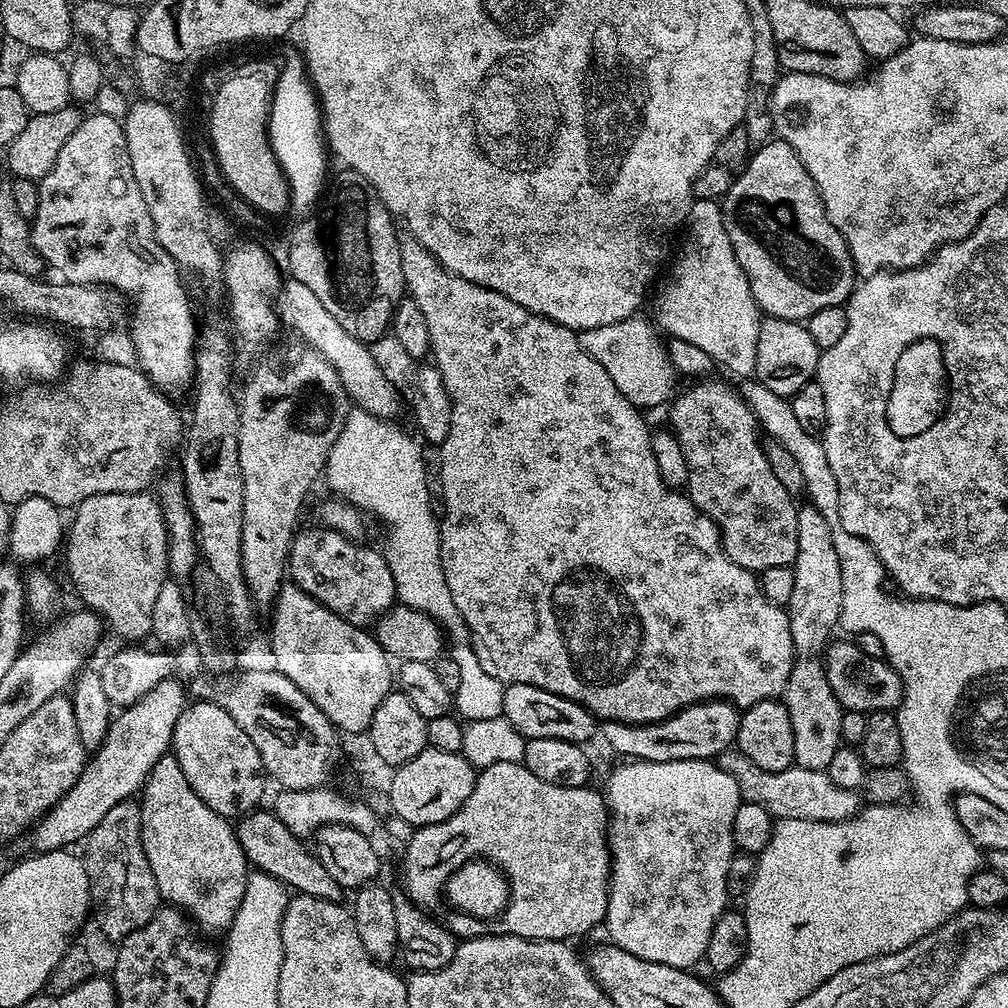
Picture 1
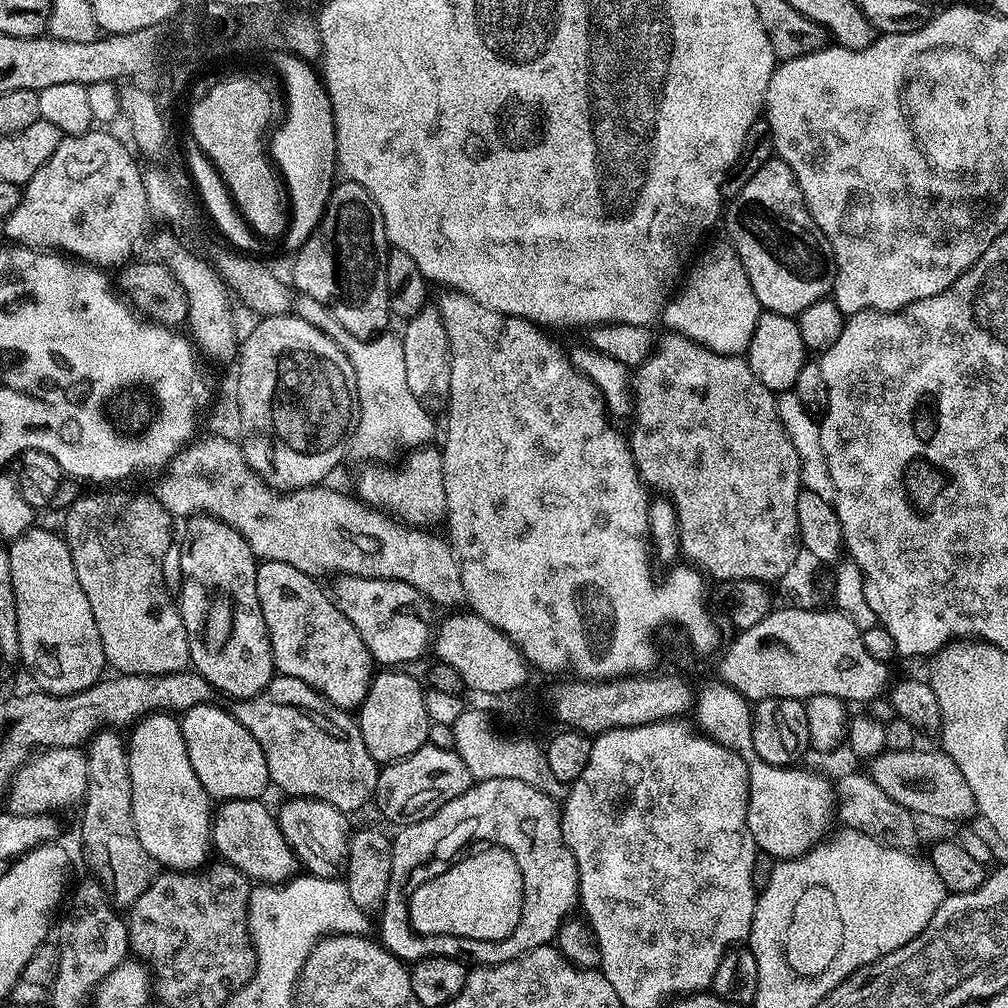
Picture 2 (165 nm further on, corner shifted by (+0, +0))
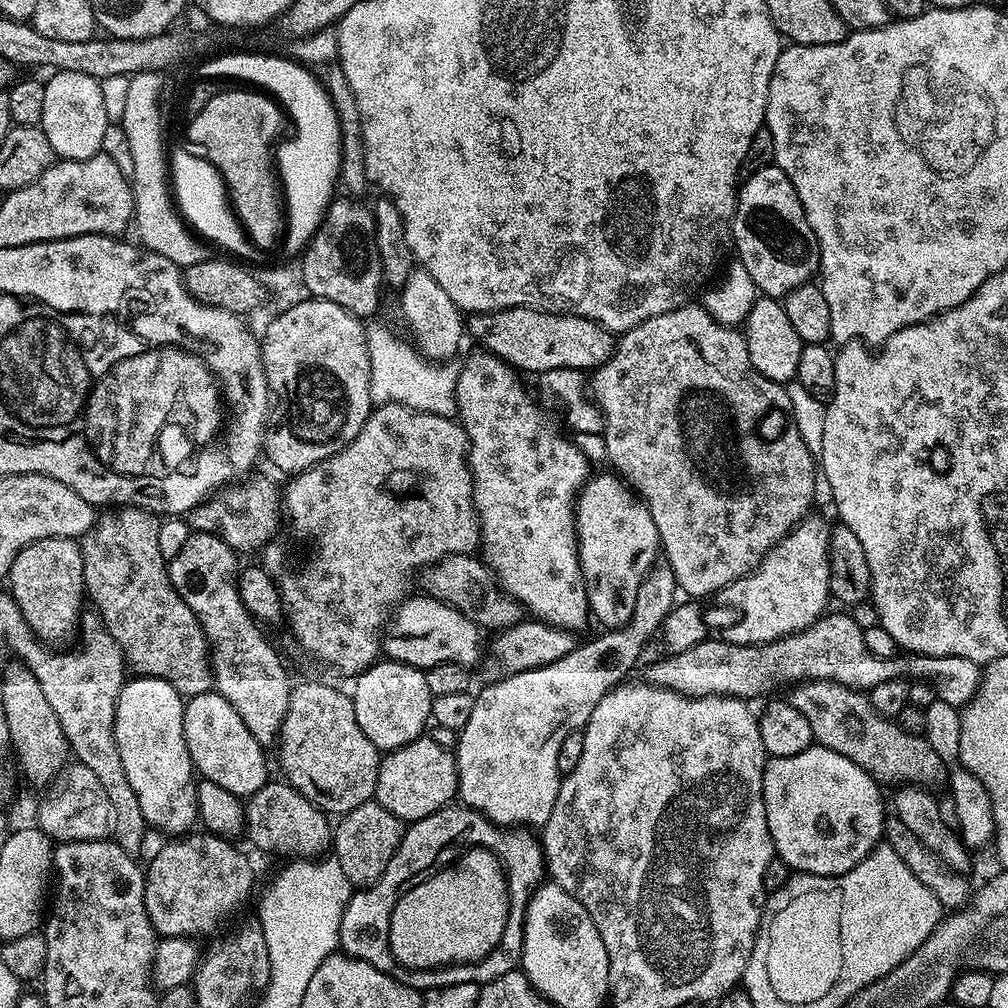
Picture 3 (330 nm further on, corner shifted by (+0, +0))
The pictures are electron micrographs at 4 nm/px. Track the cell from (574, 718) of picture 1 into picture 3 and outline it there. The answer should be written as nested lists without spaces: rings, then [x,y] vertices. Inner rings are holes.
[[[829,611],[827,614],[814,621],[806,630],[795,632],[775,640],[769,644],[729,644],[723,638],[707,638],[697,645],[682,653],[665,655],[664,660],[656,660],[653,664],[645,663],[643,679],[647,683],[659,688],[669,688],[680,692],[683,696],[737,696],[740,700],[755,701],[755,696],[764,696],[783,684],[795,686],[801,680],[833,680],[842,686],[850,686],[867,690],[874,686],[882,686],[882,682],[907,677],[909,681],[923,680],[932,685],[936,691],[936,699],[942,702],[950,702],[950,706],[963,709],[964,705],[970,703],[980,689],[980,677],[982,675],[981,665],[975,664],[970,658],[958,658],[957,656],[917,656],[915,654],[905,655],[901,658],[878,658],[866,650],[866,638],[864,629],[858,626],[858,622],[851,614],[844,616],[840,612]]]

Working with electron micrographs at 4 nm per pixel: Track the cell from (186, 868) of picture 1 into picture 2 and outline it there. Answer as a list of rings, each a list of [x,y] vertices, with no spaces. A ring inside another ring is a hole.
[[[153,712],[143,717],[131,732],[132,737],[130,735],[127,737],[126,747],[132,783],[132,813],[134,830],[138,834],[138,842],[142,842],[142,850],[146,850],[146,854],[150,854],[150,858],[157,865],[164,864],[160,866],[168,870],[190,872],[205,867],[209,859],[208,852],[213,851],[214,804],[206,794],[202,782],[198,782],[198,774],[194,774],[194,766],[190,766],[190,754],[182,738],[179,719],[166,712]]]

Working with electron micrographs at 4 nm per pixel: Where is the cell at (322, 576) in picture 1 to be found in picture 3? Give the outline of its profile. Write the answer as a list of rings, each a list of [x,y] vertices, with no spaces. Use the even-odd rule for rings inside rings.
[[[412,594],[400,601],[382,633],[382,652],[387,659],[426,670],[438,662],[472,666],[482,656],[481,629],[450,605],[427,594]]]

